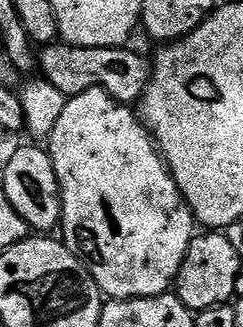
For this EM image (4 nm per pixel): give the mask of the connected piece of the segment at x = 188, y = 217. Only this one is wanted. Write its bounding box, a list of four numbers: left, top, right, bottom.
[48,89,196,301]

